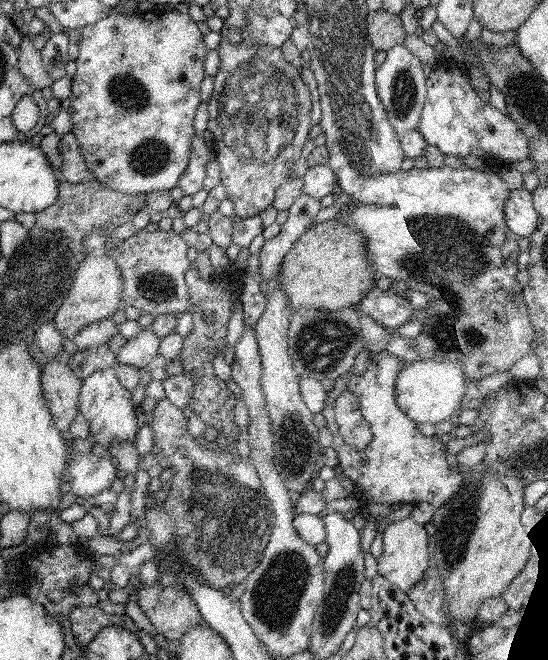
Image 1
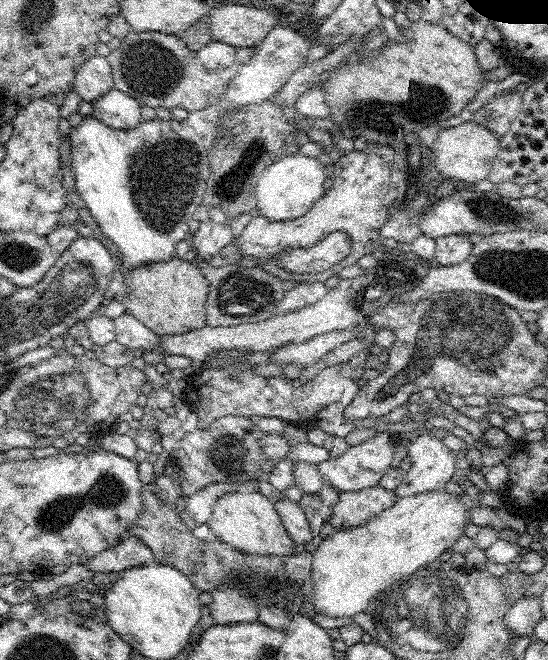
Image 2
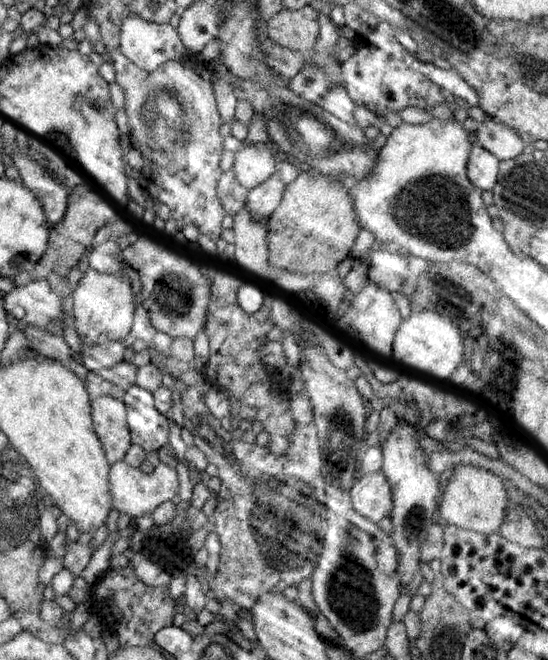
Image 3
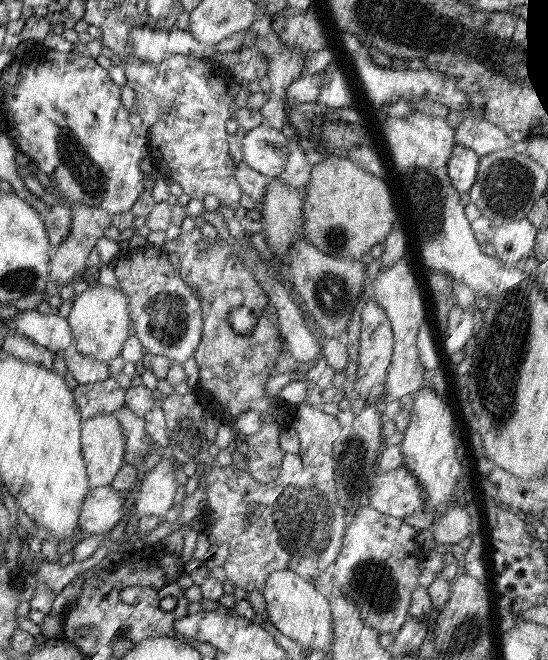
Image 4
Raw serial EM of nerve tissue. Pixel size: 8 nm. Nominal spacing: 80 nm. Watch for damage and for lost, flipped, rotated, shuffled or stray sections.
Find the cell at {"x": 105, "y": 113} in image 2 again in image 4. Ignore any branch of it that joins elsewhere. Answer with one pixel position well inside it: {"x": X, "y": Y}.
{"x": 463, "y": 164}

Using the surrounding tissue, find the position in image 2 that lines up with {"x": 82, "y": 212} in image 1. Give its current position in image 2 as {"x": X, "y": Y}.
{"x": 179, "y": 546}

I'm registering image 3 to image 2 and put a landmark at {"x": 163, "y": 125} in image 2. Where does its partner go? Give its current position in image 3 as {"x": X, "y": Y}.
{"x": 477, "y": 211}

